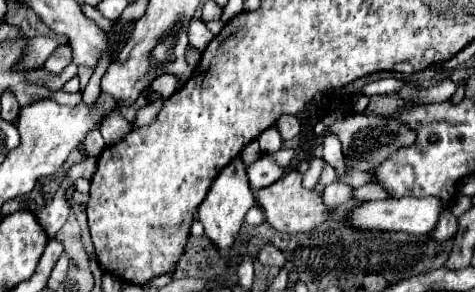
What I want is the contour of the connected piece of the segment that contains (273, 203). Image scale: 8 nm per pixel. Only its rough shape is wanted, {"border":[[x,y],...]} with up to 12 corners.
{"border":[[298,171],[254,191],[266,221],[284,233],[312,231],[330,217]]}

